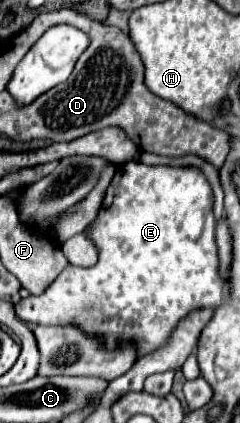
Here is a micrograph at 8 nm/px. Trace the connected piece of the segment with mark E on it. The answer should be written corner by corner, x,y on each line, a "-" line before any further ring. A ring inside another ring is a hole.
136,161
116,169
100,205
100,213
88,225
86,235
96,243
98,263
94,267
64,269
42,295
26,297
16,305
16,315
34,325
80,325
86,333
100,337
100,343
116,347
120,339
134,341
140,357
164,345
176,323
194,309
216,309
224,301
224,281
218,273
218,249
214,239
212,189
194,167
150,167

